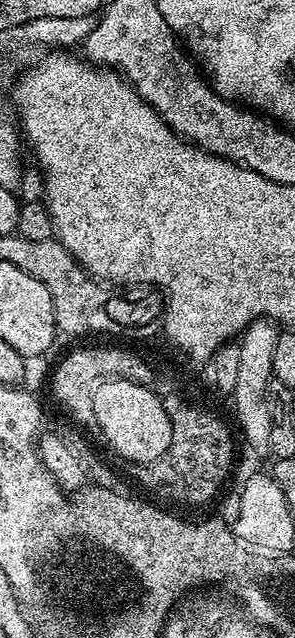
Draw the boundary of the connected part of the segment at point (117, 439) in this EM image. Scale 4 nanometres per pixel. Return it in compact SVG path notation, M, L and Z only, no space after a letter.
M107 380L94 394L94 424L124 460L152 466L163 461L171 445L171 418L163 400L147 384Z

